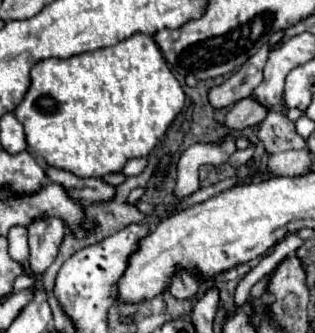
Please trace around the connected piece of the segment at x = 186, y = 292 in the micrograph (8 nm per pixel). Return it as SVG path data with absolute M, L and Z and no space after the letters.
M176 269L176 273L172 275L172 281L170 281L168 289L178 299L190 299L190 297L194 297L198 293L198 281L192 277L190 271Z

